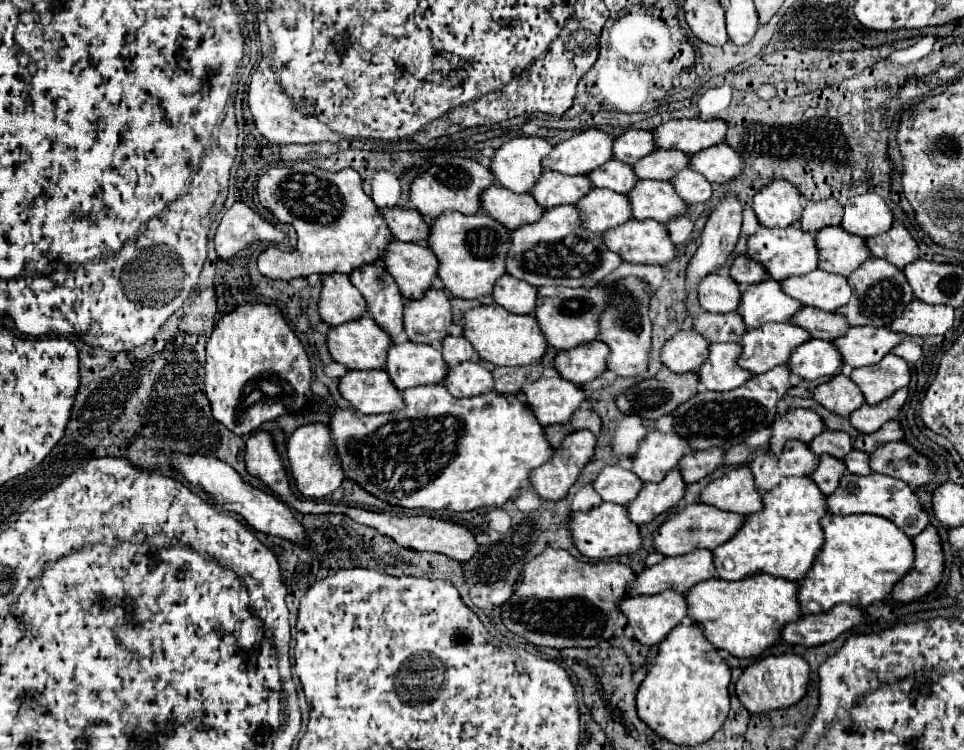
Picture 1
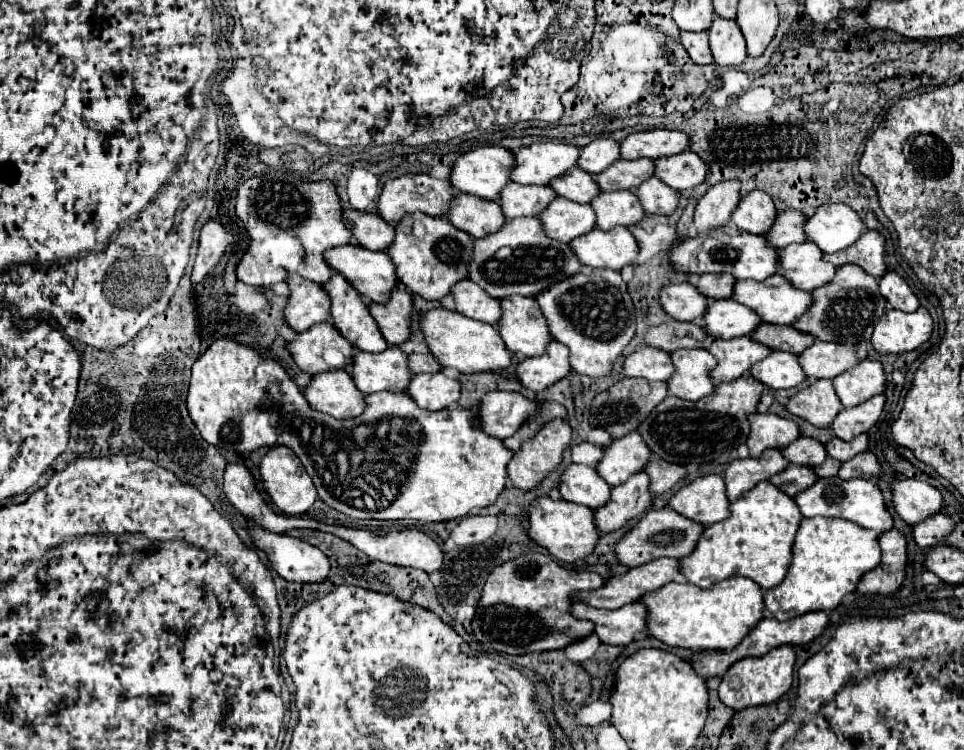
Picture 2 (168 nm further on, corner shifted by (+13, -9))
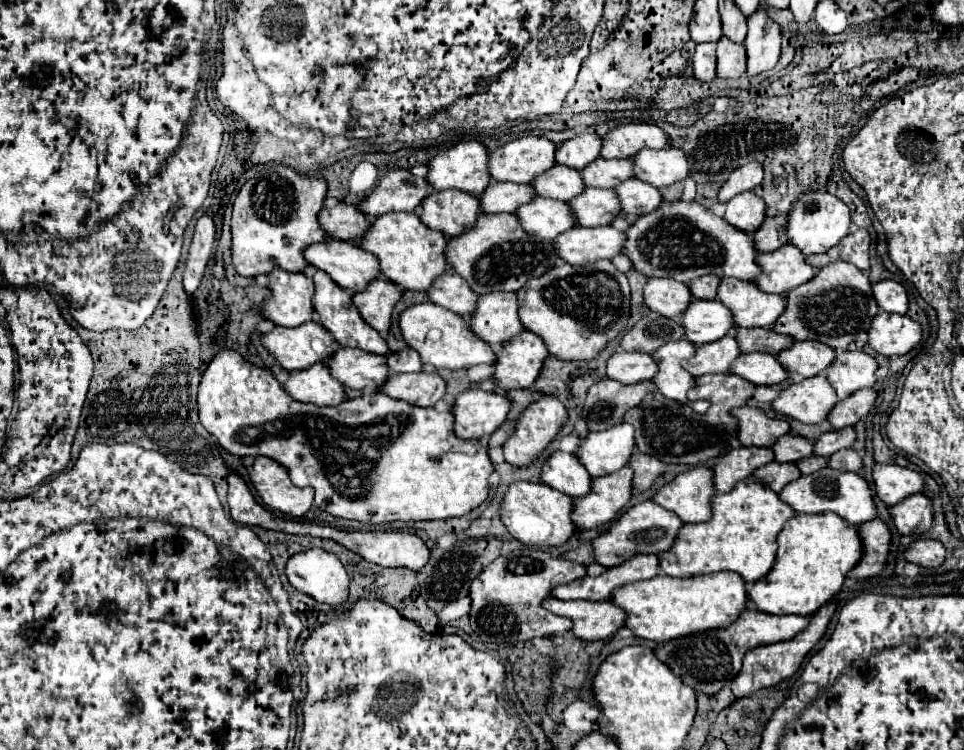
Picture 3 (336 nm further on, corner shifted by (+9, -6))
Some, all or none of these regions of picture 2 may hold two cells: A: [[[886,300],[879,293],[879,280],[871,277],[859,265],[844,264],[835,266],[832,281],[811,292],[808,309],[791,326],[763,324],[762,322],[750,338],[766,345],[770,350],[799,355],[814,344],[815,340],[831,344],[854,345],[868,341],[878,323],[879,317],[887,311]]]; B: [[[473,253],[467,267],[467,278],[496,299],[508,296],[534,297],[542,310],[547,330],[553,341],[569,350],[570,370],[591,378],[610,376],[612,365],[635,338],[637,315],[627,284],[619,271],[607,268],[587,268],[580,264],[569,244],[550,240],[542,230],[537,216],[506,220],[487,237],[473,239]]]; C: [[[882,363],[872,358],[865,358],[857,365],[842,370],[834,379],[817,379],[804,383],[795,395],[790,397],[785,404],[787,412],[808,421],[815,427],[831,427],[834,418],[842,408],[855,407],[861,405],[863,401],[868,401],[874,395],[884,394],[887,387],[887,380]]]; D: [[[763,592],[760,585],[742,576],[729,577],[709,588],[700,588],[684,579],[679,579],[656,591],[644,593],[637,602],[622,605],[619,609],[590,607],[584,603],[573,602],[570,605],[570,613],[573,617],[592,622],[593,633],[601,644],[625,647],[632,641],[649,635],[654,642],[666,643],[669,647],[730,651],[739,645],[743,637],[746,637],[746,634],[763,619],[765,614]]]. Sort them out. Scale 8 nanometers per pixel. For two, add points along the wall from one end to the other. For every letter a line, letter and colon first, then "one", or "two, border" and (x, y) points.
A: two, border (791, 325), (795, 330), (805, 332), (815, 339)
B: two, border (582, 267), (565, 279), (547, 284), (534, 297)
C: two, border (831, 380), (835, 394), (843, 407)
D: two, border (638, 600), (644, 605), (646, 610), (645, 627), (648, 634)

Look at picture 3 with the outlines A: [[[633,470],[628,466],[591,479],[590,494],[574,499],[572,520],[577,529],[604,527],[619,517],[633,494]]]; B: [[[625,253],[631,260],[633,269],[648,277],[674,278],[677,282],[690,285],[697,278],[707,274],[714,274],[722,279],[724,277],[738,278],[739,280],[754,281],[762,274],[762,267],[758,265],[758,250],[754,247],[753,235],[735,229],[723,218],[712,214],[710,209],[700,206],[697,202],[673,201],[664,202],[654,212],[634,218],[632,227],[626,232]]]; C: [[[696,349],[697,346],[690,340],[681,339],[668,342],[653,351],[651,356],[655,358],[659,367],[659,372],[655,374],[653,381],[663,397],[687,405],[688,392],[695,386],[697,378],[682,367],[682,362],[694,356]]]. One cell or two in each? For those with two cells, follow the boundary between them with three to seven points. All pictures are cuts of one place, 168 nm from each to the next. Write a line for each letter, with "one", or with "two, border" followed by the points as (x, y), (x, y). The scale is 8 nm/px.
A: one
B: one
C: one

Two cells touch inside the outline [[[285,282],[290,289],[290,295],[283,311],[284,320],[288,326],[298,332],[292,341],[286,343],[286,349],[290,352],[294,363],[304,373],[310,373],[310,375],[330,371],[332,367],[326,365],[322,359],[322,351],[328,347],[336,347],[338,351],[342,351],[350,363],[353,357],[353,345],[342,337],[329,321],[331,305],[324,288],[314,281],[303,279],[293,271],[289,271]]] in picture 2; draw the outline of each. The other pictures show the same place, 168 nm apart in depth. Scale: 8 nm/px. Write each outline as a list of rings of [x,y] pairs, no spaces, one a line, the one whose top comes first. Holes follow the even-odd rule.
[[[289,271],[285,282],[290,289],[283,311],[288,326],[301,332],[329,320],[330,299],[320,284],[303,279],[293,271]]]
[[[329,320],[312,325],[306,331],[296,333],[294,339],[286,343],[286,349],[290,352],[294,363],[304,373],[310,373],[310,375],[332,369],[322,359],[322,351],[328,347],[336,347],[338,351],[344,353],[348,363],[351,362],[353,345],[335,330]]]

